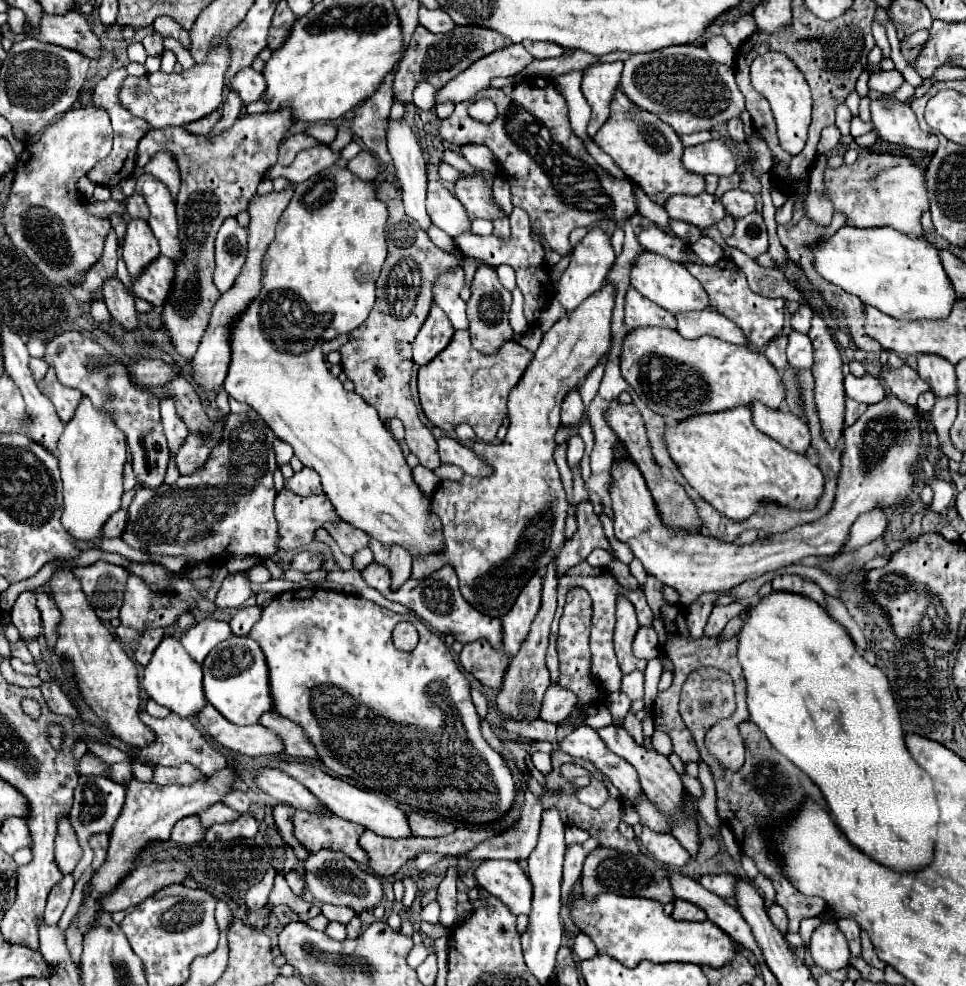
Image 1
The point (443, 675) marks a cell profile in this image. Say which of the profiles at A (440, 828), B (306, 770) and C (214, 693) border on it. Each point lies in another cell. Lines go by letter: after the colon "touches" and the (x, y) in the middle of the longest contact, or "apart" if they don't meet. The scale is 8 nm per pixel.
A: touches (434, 815)
B: touches (328, 771)
C: touches (267, 668)

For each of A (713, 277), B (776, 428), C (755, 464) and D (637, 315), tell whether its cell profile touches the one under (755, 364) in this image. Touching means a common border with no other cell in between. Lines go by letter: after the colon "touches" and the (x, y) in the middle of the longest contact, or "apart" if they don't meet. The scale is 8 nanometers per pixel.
A: touches (755, 349)
B: touches (764, 405)
C: touches (709, 413)
D: touches (653, 326)

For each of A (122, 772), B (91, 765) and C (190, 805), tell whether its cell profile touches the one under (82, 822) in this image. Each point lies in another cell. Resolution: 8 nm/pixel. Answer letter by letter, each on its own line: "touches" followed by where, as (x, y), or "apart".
A: touches (117, 781)
B: touches (96, 775)
C: touches (121, 808)

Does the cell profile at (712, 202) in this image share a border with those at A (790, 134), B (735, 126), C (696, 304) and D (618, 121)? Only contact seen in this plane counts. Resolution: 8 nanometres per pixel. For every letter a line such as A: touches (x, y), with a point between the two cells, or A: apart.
A: apart
B: apart
C: apart
D: touches (683, 194)

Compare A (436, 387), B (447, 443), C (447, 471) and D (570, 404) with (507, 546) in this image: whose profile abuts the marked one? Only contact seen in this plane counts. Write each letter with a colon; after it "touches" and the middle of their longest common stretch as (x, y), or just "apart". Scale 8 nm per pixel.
A: touches (516, 384)
B: touches (484, 461)
C: touches (454, 480)
D: touches (561, 404)

